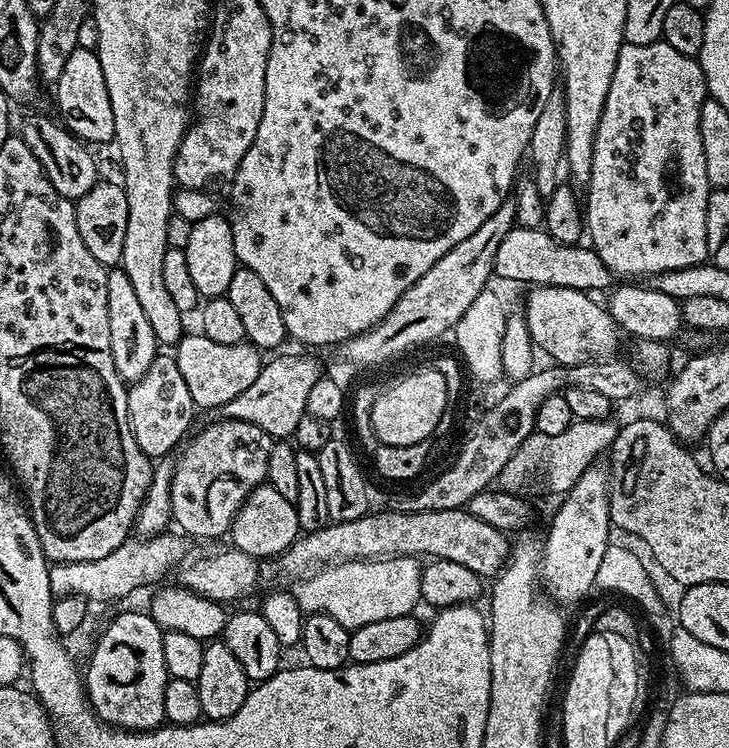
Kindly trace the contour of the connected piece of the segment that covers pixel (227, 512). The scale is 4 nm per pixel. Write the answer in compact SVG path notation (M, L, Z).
M216 418L213 424L206 425L200 433L198 432L183 445L179 453L180 461L177 459L172 469L170 482L172 518L175 527L180 527L181 529L177 529L185 537L197 536L200 540L216 540L219 536L227 537L231 533L234 518L246 502L249 492L267 481L266 461L270 458L274 440L262 430L258 430L258 426L250 426L250 422L223 418Z

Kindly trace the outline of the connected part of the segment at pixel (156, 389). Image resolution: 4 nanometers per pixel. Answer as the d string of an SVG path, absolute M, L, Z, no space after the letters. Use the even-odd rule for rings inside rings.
M157 354L154 362L150 362L150 370L146 370L142 378L131 381L127 390L128 421L132 427L134 442L138 442L142 454L149 458L171 457L171 452L175 453L193 431L192 419L198 415L194 398L190 398L190 389L182 379L182 370L178 370L175 355Z

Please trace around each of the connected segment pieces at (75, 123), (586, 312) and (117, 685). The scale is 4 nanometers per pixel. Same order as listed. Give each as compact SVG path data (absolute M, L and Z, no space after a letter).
M75 48L62 74L55 82L56 108L60 111L59 119L73 136L89 145L115 141L114 110L110 106L110 90L106 90L106 78L102 74L102 62L95 52L85 48Z
M535 285L527 292L524 313L533 345L548 354L557 365L568 367L598 362L615 355L620 331L608 310L587 292L573 287Z
M147 611L124 612L104 628L86 668L86 700L93 712L117 730L150 732L165 723L162 693L169 674L162 659L164 632Z

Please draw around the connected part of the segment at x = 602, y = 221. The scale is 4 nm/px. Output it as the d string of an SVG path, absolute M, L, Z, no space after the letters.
M663 39L655 40L646 46L620 45L618 62L614 66L614 78L610 78L610 94L606 94L606 106L598 122L594 138L594 162L592 173L586 185L586 236L592 251L602 258L602 262L611 272L620 278L651 278L666 270L682 270L686 266L702 264L708 260L706 246L706 206L708 205L708 179L706 178L706 154L702 154L702 134L698 118L702 114L702 102L708 96L708 87L704 81L704 72L700 69L697 57L678 54L674 46L665 44Z

